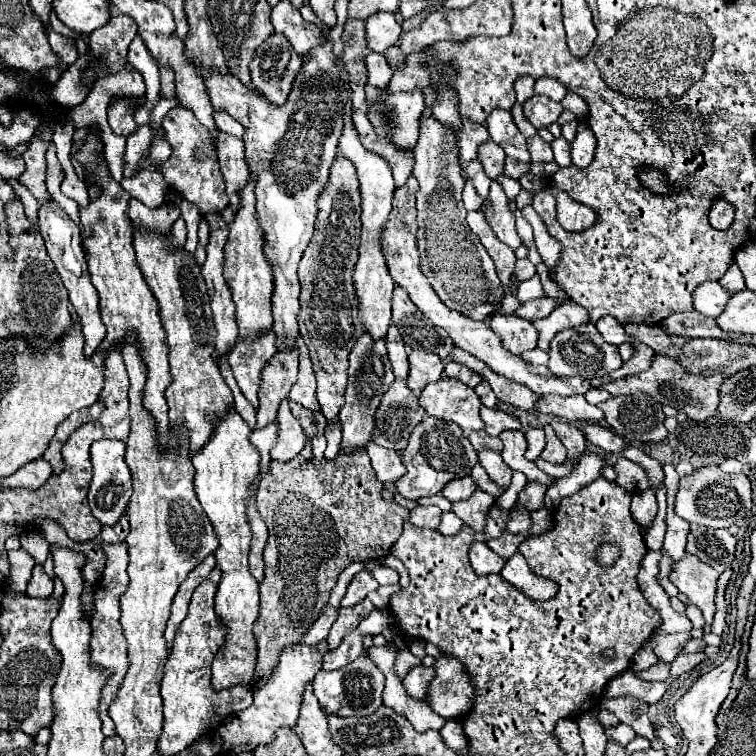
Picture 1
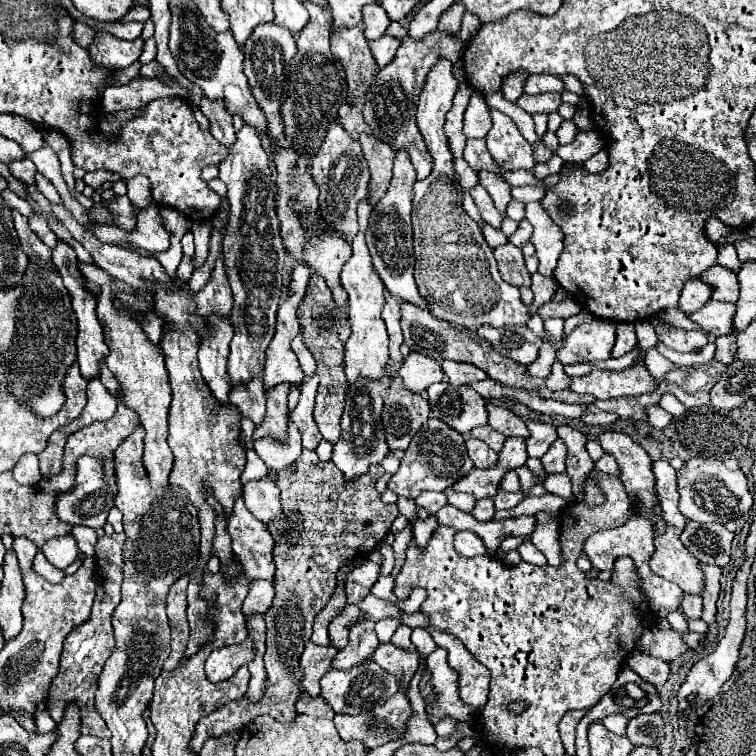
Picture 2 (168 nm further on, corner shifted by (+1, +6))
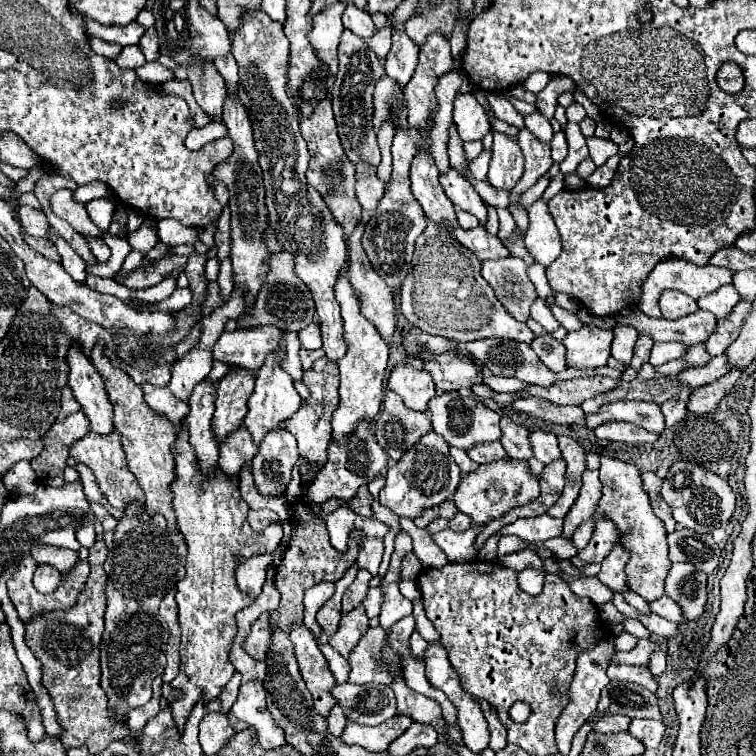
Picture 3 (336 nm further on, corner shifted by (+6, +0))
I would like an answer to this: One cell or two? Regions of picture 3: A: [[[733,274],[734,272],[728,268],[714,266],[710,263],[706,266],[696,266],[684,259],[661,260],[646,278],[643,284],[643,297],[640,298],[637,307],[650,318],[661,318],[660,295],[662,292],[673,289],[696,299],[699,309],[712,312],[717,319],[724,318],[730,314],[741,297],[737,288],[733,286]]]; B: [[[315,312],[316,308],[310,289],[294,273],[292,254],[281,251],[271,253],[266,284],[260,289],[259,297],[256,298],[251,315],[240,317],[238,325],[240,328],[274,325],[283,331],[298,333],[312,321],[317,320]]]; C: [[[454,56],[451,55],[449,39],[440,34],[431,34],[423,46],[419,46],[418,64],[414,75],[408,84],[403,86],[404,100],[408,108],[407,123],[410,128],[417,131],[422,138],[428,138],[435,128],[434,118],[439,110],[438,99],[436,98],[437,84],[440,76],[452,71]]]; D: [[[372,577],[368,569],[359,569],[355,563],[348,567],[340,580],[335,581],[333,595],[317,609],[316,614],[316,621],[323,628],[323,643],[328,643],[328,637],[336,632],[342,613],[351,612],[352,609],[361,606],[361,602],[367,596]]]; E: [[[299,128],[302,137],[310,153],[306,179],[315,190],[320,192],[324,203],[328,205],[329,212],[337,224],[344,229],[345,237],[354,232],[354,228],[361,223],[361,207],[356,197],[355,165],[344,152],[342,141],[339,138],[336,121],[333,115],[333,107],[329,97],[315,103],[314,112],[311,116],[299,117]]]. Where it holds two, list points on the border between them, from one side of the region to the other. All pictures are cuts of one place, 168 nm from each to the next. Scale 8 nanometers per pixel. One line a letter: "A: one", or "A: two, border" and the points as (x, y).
A: two, border (732, 283), (720, 285), (710, 293), (702, 295), (697, 301)
B: one
C: one
D: two, border (359, 569), (341, 597), (340, 602), (343, 612)
E: one

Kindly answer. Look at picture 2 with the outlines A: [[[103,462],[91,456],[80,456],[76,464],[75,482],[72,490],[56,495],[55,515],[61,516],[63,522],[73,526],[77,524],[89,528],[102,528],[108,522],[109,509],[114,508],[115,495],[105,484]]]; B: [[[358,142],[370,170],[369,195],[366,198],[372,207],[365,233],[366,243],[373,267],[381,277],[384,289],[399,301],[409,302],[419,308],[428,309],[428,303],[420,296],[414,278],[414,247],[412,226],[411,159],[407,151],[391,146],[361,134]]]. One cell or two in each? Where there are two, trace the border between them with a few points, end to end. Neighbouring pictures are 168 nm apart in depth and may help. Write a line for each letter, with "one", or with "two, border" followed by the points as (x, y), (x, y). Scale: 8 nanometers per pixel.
A: one
B: two, border (394, 149), (388, 187), (372, 207)

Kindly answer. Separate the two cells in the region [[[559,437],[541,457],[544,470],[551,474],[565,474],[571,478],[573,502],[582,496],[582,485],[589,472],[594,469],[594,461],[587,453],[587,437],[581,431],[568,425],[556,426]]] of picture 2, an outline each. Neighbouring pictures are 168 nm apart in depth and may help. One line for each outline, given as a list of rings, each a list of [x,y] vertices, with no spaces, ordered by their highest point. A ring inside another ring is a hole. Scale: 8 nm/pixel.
[[[568,425],[556,426],[556,432],[563,441],[567,449],[566,473],[571,478],[573,490],[573,502],[576,502],[582,496],[582,485],[586,481],[589,472],[594,469],[594,461],[587,453],[587,437],[581,431]]]
[[[561,439],[555,440],[549,447],[549,451],[541,457],[544,470],[551,474],[566,473],[567,449]]]

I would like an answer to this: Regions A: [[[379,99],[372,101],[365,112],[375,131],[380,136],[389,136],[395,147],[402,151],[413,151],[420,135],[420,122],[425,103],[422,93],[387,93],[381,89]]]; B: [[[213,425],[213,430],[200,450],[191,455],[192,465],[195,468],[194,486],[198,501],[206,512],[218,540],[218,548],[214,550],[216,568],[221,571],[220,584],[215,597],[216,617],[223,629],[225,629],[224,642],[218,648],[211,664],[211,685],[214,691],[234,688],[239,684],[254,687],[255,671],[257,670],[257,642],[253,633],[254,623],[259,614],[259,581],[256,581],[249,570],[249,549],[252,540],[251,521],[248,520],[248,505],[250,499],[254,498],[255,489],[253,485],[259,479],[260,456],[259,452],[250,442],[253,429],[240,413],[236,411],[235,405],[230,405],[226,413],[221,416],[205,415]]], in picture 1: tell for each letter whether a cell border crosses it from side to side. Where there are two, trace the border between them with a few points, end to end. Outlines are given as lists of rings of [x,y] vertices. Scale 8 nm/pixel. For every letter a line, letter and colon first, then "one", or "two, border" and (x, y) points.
A: one
B: one

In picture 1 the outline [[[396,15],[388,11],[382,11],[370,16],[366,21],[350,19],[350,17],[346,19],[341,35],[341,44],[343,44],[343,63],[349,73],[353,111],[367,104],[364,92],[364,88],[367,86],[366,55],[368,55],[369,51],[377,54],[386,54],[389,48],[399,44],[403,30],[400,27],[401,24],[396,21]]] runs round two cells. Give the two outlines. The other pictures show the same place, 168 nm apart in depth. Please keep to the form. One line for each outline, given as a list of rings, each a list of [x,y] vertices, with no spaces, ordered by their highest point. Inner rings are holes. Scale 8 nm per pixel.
[[[382,11],[366,19],[365,37],[369,51],[386,54],[389,48],[399,44],[403,30],[396,21],[396,15]]]
[[[347,17],[341,35],[343,63],[349,73],[353,111],[366,106],[364,88],[367,86],[366,55],[369,53],[365,37],[365,21]]]

